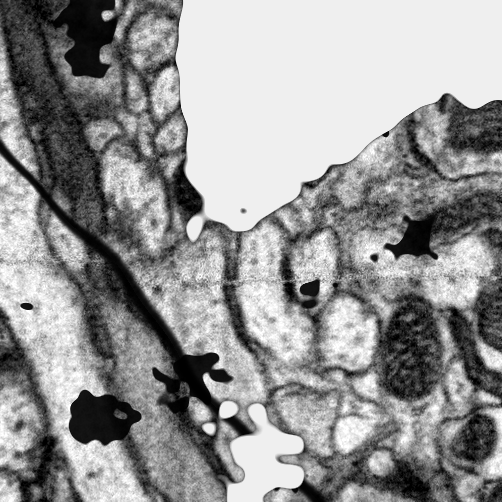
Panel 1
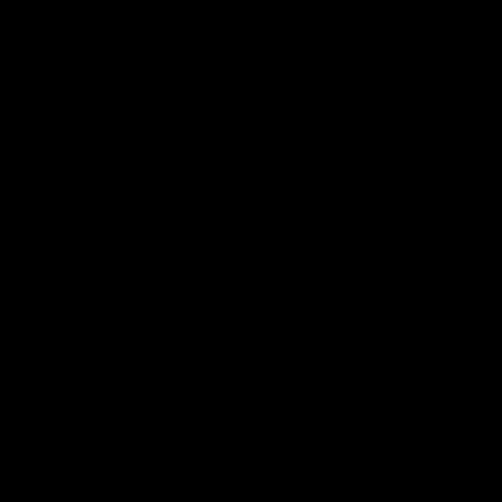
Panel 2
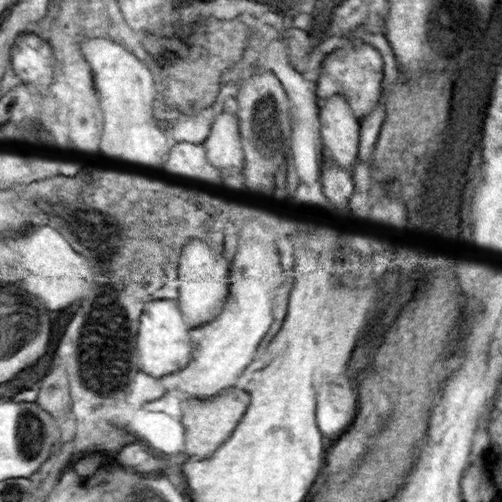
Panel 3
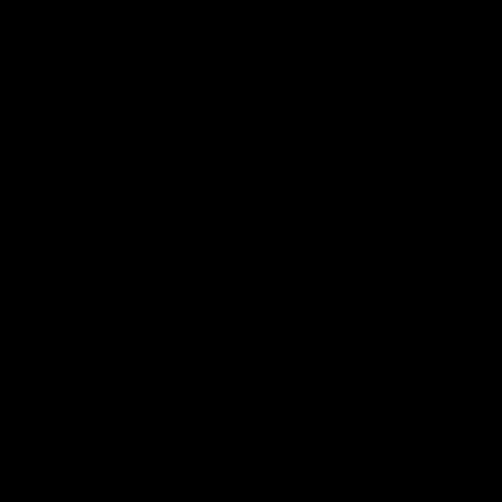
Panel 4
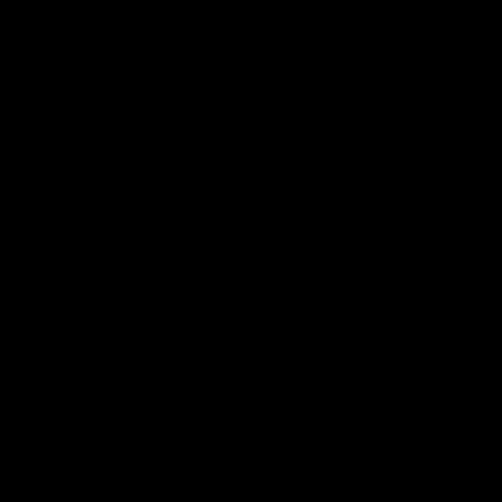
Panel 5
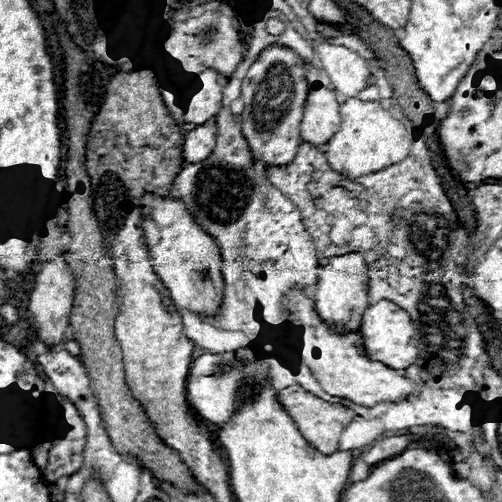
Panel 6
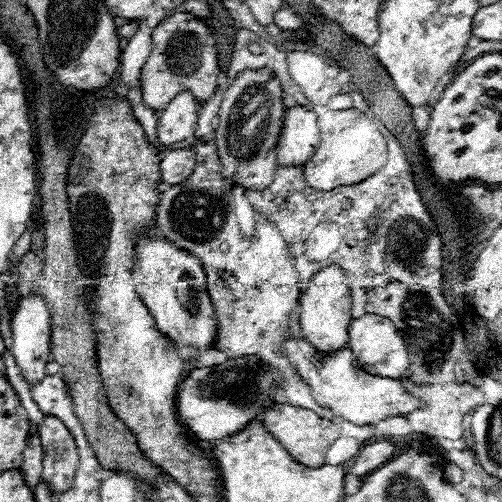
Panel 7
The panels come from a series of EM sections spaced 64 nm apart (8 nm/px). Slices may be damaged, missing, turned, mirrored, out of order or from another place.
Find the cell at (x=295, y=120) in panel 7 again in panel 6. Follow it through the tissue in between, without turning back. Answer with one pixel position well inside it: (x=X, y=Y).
(x=321, y=121)

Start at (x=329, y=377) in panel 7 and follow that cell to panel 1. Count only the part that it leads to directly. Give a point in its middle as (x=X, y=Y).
(x=264, y=304)

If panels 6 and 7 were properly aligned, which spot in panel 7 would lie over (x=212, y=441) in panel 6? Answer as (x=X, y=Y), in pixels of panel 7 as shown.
(x=202, y=458)

